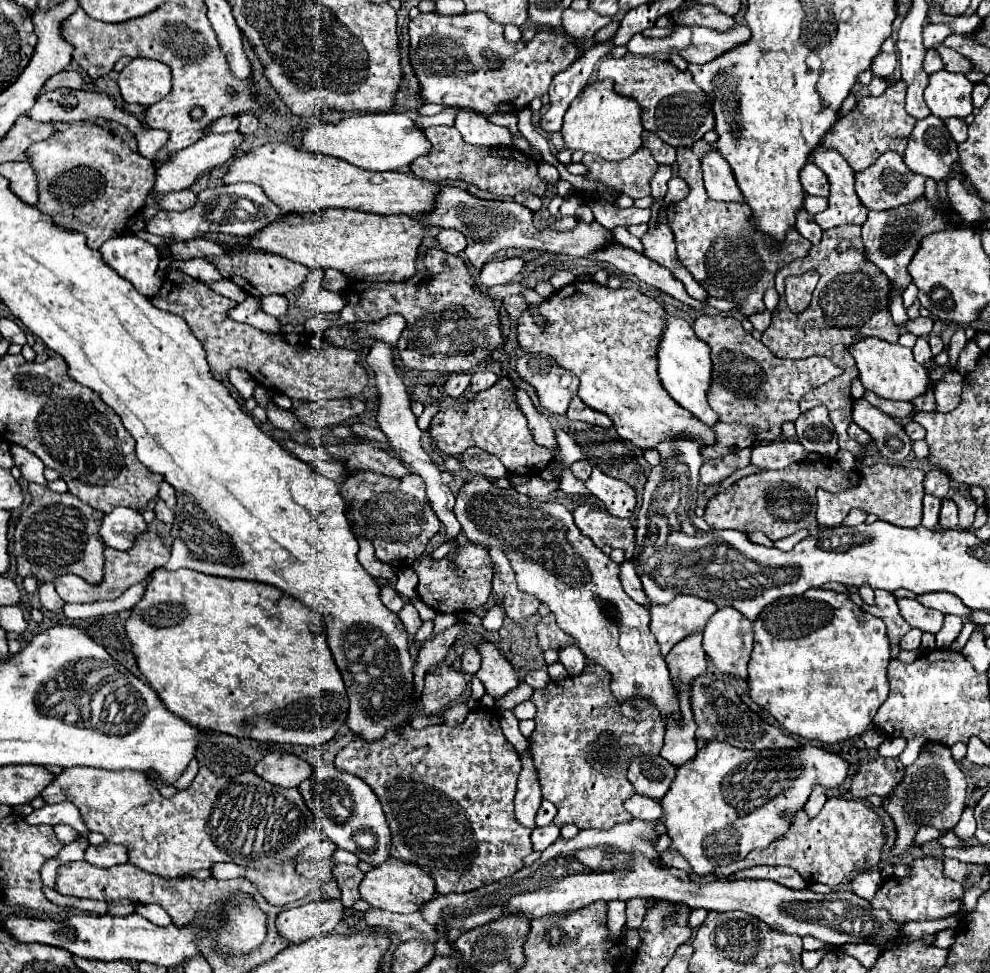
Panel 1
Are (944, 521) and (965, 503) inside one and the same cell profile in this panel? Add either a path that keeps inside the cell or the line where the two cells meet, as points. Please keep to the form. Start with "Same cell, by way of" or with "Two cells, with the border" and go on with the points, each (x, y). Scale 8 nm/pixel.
Two cells, with the border (951, 498), (955, 501), (955, 504), (958, 508), (958, 528)

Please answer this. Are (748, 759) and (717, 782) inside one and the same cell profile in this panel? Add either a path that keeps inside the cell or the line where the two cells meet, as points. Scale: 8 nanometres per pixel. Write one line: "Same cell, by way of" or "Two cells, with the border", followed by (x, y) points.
Same cell, by way of (732, 763), (716, 778)

